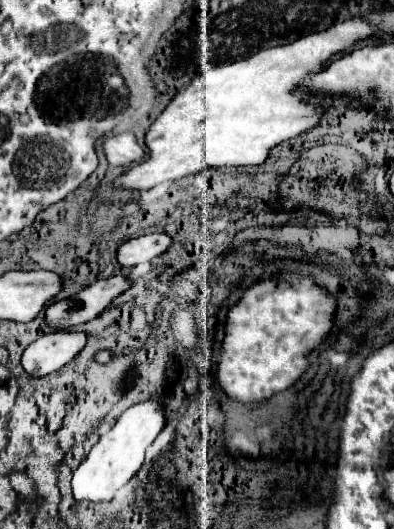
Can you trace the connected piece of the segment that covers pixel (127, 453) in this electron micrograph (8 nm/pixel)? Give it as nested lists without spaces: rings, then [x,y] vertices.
[[[148,399],[138,405],[128,407],[114,427],[98,439],[98,443],[90,449],[86,461],[76,469],[72,477],[72,491],[74,499],[88,499],[88,501],[110,501],[120,487],[124,487],[136,471],[140,471],[144,463],[144,455],[148,445],[158,437],[166,423],[164,407],[158,399]]]

